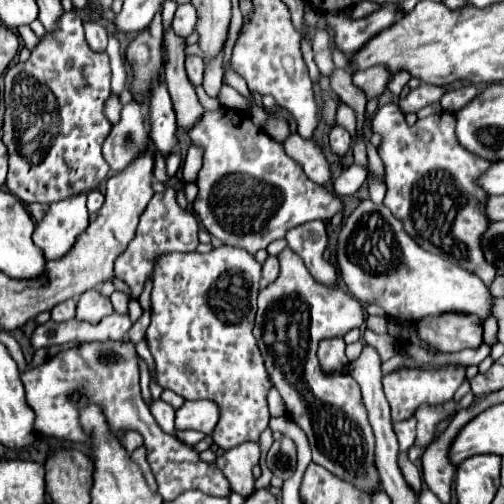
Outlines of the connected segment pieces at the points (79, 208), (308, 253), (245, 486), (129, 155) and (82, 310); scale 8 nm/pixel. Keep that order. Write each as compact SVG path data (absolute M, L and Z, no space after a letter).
M86 192L52 202L44 218L36 224L34 242L42 248L46 260L58 260L88 228Z
M312 220L308 224L302 224L298 228L292 228L286 234L288 248L292 248L306 264L306 268L312 272L314 280L324 286L338 286L338 272L336 266L326 262L322 252L328 244L326 226L322 220Z
M240 444L228 452L224 452L222 456L218 456L216 466L224 474L232 486L232 492L248 498L252 496L254 488L254 476L252 476L252 468L260 464L260 448L258 444Z
M130 102L122 108L120 122L114 124L112 136L104 142L104 160L112 172L120 172L146 148L148 134L144 128L144 108L142 104Z
M94 288L84 292L78 300L78 308L76 308L76 320L84 320L90 324L98 324L104 316L112 314L112 304L108 298L100 296L100 292L96 292Z

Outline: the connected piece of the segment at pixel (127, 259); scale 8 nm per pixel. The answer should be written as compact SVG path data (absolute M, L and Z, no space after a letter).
M168 186L164 193L155 193L148 204L148 208L144 210L144 214L140 216L140 224L136 228L136 236L134 242L136 244L128 244L126 252L120 254L116 258L114 264L114 276L124 280L130 290L132 296L142 292L142 286L146 282L146 278L152 274L154 268L154 258L166 250L178 250L178 252L192 252L199 245L198 231L200 228L196 215L190 210L182 210L176 202L176 190Z

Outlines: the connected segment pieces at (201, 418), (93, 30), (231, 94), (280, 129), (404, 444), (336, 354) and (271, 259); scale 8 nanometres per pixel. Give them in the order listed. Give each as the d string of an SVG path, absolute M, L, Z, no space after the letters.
M212 400L184 402L184 406L176 412L178 430L198 430L202 434L212 434L218 420L220 410Z
M84 22L84 30L86 30L86 42L90 46L90 50L94 52L104 52L108 38L106 38L106 28L98 22Z
M224 84L224 86L220 88L220 92L218 92L218 100L220 100L220 104L226 106L226 108L236 108L236 110L244 110L244 112L250 110L250 100L248 100L246 96L238 94L234 88L230 88L230 86L226 86L226 84Z
M268 118L266 120L266 124L264 124L264 130L272 136L272 138L276 138L278 142L282 142L284 140L284 136L288 136L290 134L290 130L288 130L288 124L286 124L286 120L274 120L274 118Z
M408 418L408 420L402 420L402 422L396 422L394 424L394 434L398 438L398 444L400 444L400 450L406 452L410 446L414 446L416 442L416 418Z
M326 338L320 342L318 360L324 370L344 370L348 366L342 338Z
M268 256L268 260L266 260L264 266L262 266L262 278L270 284L270 282L274 282L274 280L278 278L278 274L280 274L278 258L276 258L276 256Z

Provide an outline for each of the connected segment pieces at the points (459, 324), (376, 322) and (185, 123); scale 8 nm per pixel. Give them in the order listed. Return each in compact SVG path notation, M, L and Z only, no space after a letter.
M452 312L424 316L416 322L416 334L428 348L436 348L440 352L460 352L484 342L482 324L474 316Z
M368 316L366 326L368 326L368 330L374 330L376 334L386 334L388 332L386 330L386 318L382 318L382 316Z
M172 28L164 30L162 38L162 48L166 52L166 62L164 62L164 80L168 86L168 92L172 96L172 104L176 108L176 118L178 126L188 130L196 120L200 118L200 112L204 108L198 102L198 96L194 92L192 82L186 76L184 70L184 58L186 58L186 40L176 36Z

